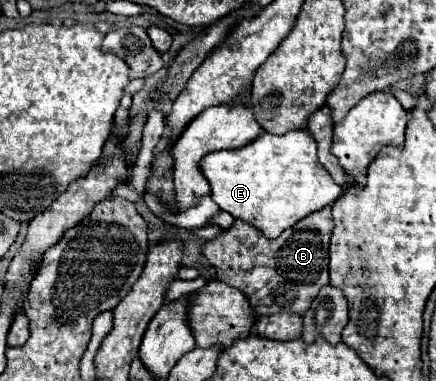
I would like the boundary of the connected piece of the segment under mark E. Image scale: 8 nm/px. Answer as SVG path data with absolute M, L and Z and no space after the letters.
M306 129L288 131L286 135L262 133L240 149L208 153L200 169L210 183L214 203L236 219L258 227L270 239L342 195L342 187L320 165L316 141Z

